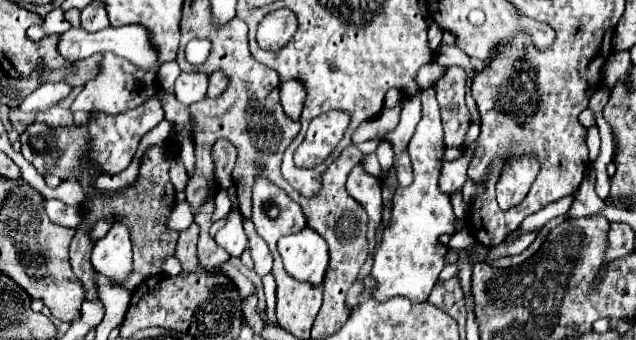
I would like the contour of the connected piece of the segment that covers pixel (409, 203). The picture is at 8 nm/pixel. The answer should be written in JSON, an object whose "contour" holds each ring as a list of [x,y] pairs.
{"contour":[[[434,88],[422,90],[420,98],[422,120],[408,146],[414,168],[414,182],[412,186],[398,188],[394,192],[392,224],[388,226],[388,230],[382,232],[382,244],[374,252],[374,266],[370,276],[374,280],[372,298],[376,302],[386,302],[394,296],[404,296],[410,302],[426,302],[428,294],[432,292],[438,280],[438,274],[444,268],[444,256],[448,252],[442,244],[438,244],[438,236],[454,232],[456,216],[452,212],[450,198],[438,188],[438,176],[444,156],[444,132],[440,124],[440,108],[436,102]]]}

